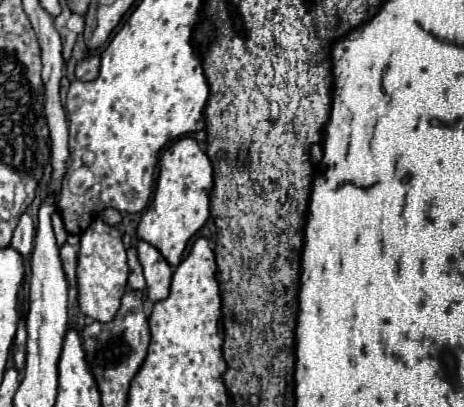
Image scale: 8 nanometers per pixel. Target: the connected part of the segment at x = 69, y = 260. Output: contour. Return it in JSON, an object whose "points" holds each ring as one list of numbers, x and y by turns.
{"points":[[63,243,61,249,61,261,63,261,63,269,67,273,67,279,71,285,75,285,75,267,77,267,77,249,69,243]]}

